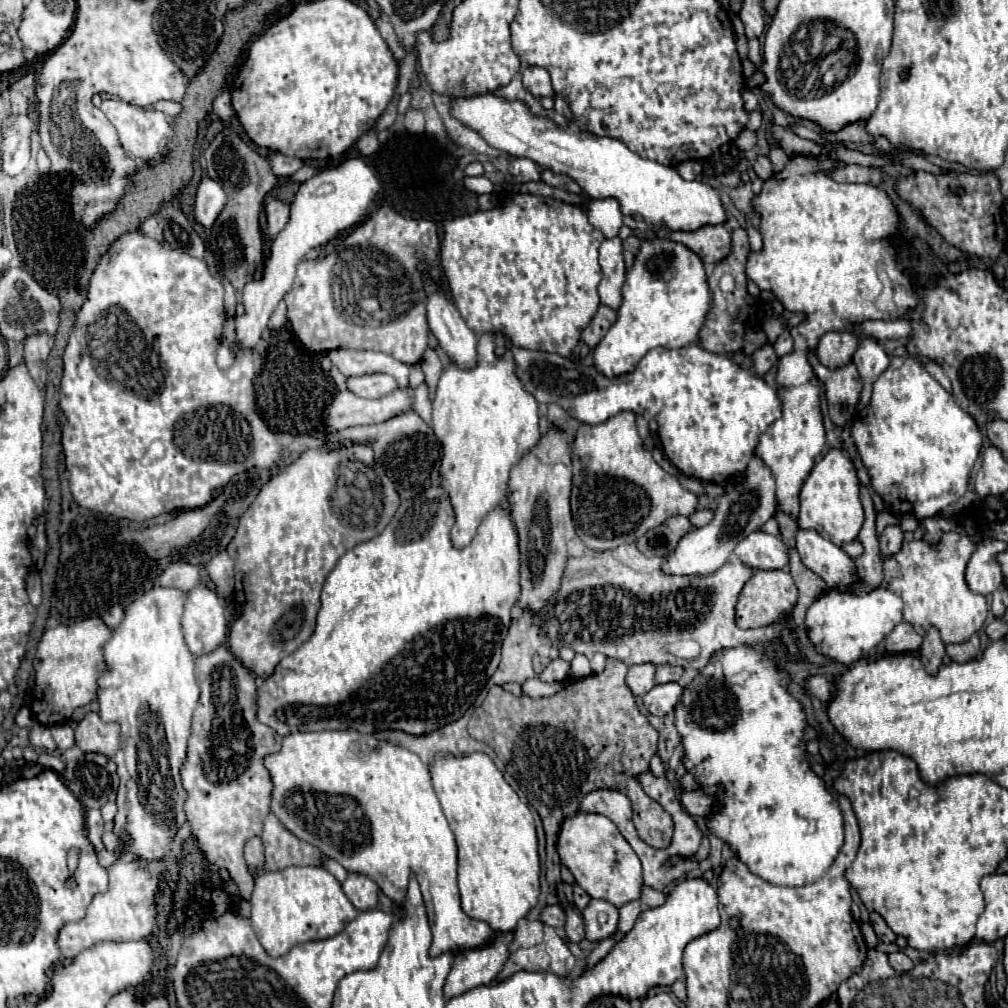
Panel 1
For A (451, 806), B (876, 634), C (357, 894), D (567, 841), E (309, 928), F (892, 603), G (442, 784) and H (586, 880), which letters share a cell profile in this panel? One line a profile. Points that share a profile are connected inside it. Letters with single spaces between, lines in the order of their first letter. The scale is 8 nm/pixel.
A G
B F
C
D H
E

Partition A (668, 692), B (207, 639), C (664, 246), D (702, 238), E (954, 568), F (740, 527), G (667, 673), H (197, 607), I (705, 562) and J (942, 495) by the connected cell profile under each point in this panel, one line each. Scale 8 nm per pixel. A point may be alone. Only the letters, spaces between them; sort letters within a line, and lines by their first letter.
A
B H
C
D
E
F I
G
J

